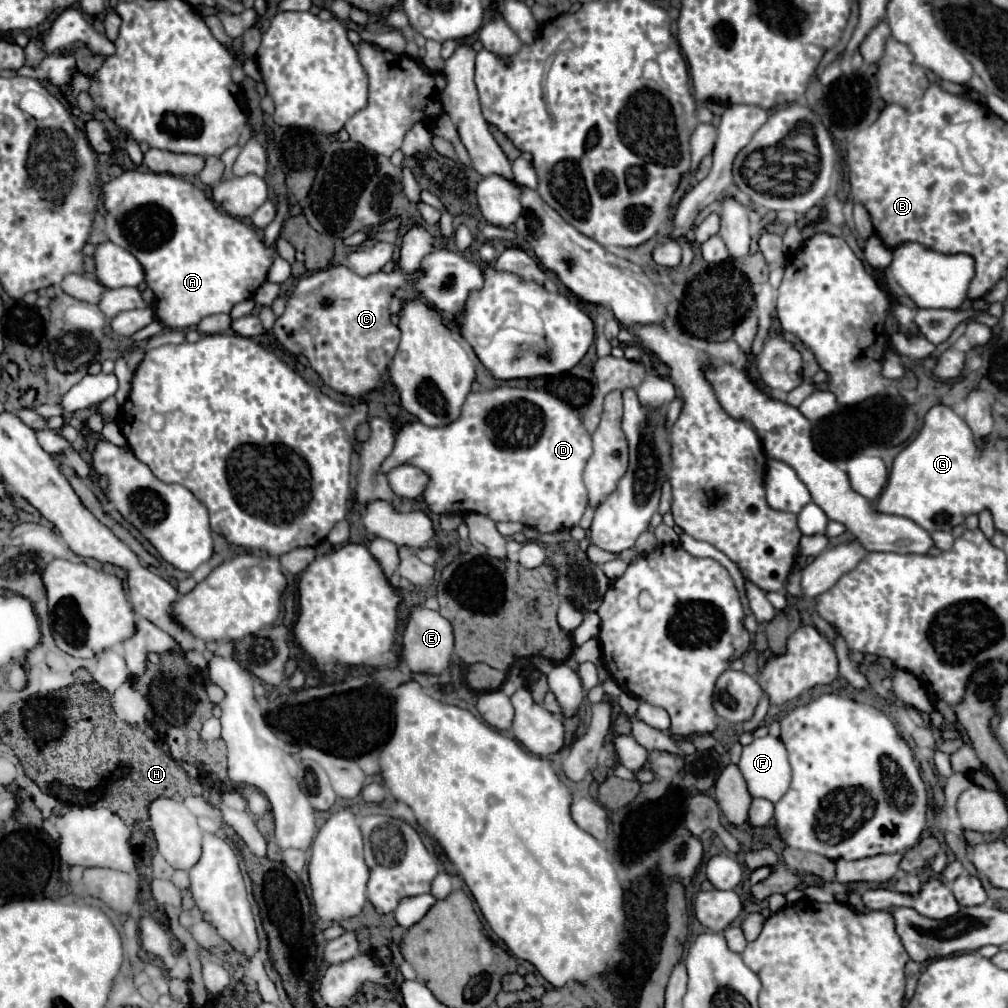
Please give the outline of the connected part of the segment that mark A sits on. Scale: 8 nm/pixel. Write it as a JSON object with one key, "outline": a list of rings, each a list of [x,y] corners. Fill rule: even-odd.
{"outline":[[[128,170],[102,186],[106,234],[110,242],[134,254],[146,270],[146,284],[156,296],[156,316],[168,328],[192,328],[204,316],[230,314],[232,306],[252,298],[266,282],[276,250],[266,246],[256,228],[222,212],[198,186],[172,174]]]}

